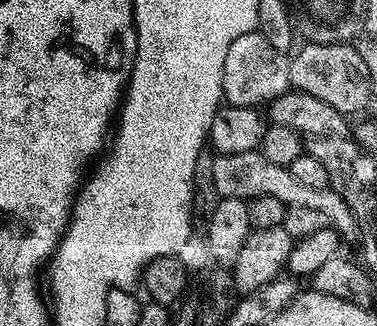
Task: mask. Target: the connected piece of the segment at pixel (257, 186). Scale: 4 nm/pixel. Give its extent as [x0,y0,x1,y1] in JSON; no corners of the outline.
[213,149,361,244]

